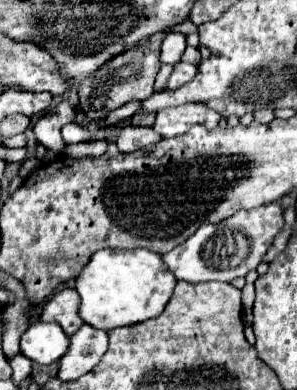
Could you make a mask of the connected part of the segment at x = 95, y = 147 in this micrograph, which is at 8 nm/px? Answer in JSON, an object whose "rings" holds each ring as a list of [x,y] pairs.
{"rings":[[[84,142],[84,144],[74,144],[74,146],[66,146],[66,154],[68,156],[98,156],[104,154],[106,150],[106,142]]]}

